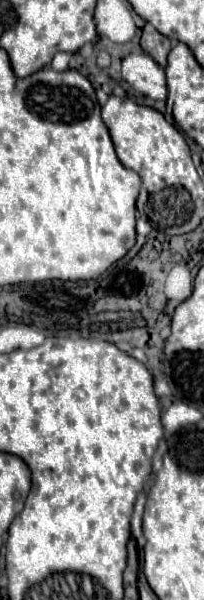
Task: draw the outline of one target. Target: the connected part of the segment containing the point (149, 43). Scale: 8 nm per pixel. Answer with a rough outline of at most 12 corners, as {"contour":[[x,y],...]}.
{"contour":[[150,24],[144,26],[140,46],[162,68],[172,48],[170,40]]}

